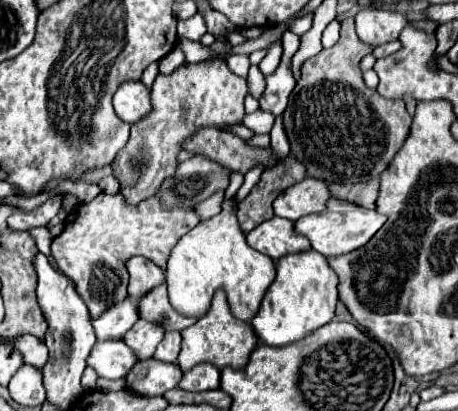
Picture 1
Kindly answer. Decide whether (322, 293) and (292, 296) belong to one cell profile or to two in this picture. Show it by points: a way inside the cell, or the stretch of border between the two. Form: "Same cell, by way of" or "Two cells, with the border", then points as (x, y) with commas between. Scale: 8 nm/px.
Same cell, by way of (309, 311)

